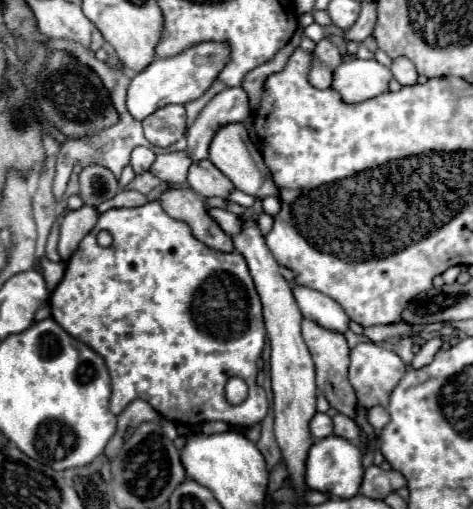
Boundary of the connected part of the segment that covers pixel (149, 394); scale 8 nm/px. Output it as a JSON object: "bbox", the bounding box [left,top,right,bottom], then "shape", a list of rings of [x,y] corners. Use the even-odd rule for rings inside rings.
{"bbox":[50,201,268,427],"shape":[[[158,201],[154,203],[146,203],[142,207],[134,207],[134,209],[110,209],[106,213],[102,213],[98,217],[96,227],[82,239],[80,247],[76,249],[76,253],[70,257],[68,265],[66,265],[66,273],[64,279],[60,281],[60,285],[52,291],[50,297],[50,307],[52,307],[52,317],[58,325],[62,325],[72,337],[76,337],[78,341],[90,345],[90,349],[94,349],[98,355],[104,357],[108,373],[110,373],[110,387],[112,387],[112,397],[110,397],[110,411],[114,415],[120,415],[120,411],[132,403],[134,399],[144,399],[148,401],[162,417],[166,417],[168,421],[174,421],[178,425],[198,425],[204,421],[224,421],[232,427],[254,427],[258,423],[262,423],[262,419],[268,413],[268,399],[262,387],[258,387],[256,383],[256,375],[258,375],[258,367],[256,361],[262,355],[262,347],[266,341],[266,329],[264,329],[264,321],[262,321],[262,309],[260,309],[260,297],[254,289],[250,271],[246,267],[246,261],[240,253],[232,251],[232,253],[222,253],[216,249],[210,249],[206,245],[202,245],[202,241],[198,241],[192,233],[190,227],[184,221],[172,219]],[[100,229],[106,229],[112,237],[114,243],[110,247],[100,247],[96,243],[96,235]],[[230,377],[240,377],[246,381],[248,385],[248,397],[240,403],[240,405],[230,405],[226,401],[224,395],[224,387],[226,381]]]}

